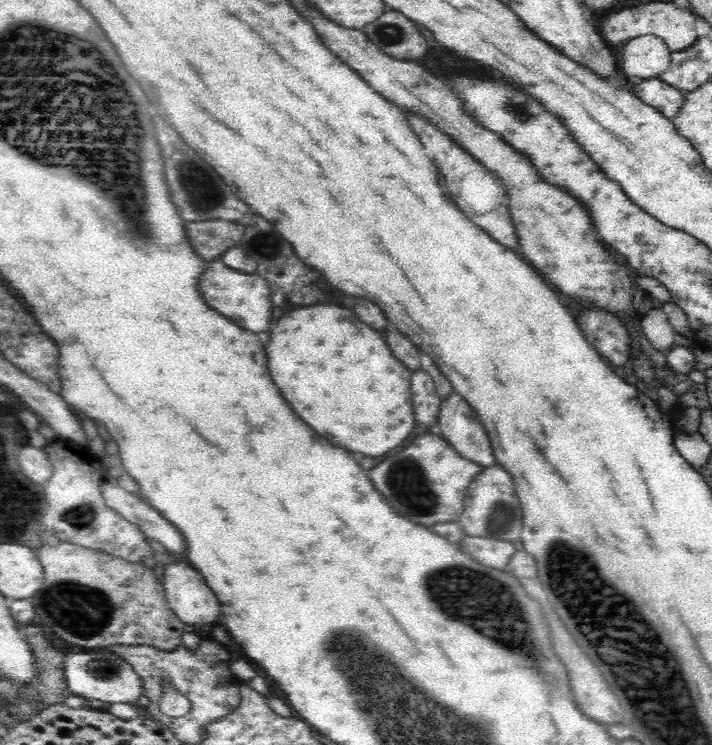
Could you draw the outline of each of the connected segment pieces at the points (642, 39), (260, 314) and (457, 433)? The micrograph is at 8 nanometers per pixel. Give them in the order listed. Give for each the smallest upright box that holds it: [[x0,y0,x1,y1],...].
[[622,35,671,77],[200,260,271,332],[436,392,494,466]]

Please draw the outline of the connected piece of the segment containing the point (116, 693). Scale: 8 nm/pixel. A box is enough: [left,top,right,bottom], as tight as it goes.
[64,650,144,704]

